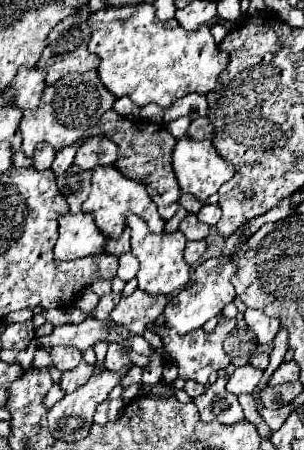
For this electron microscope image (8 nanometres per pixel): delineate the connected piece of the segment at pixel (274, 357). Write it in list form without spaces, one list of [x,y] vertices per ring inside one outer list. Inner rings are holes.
[[[280,331],[278,335],[276,335],[276,339],[274,339],[274,349],[272,349],[272,353],[270,353],[270,365],[268,365],[268,369],[264,371],[264,375],[262,375],[262,379],[260,379],[260,383],[258,383],[258,387],[256,387],[256,391],[252,393],[254,395],[254,401],[256,401],[256,407],[258,407],[258,411],[262,409],[262,403],[260,403],[260,399],[258,399],[258,391],[262,391],[266,385],[268,385],[268,379],[272,377],[272,373],[278,369],[278,365],[282,363],[282,359],[284,359],[284,355],[286,355],[286,333],[284,331]]]

